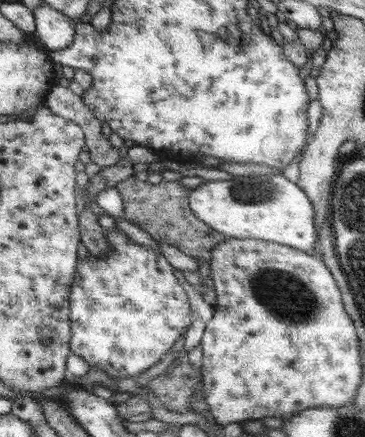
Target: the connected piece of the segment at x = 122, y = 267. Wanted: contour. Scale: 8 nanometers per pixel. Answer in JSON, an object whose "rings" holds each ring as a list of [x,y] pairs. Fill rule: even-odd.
{"rings":[[[105,230],[105,236],[109,243],[106,255],[89,253],[77,261],[76,277],[69,295],[69,319],[73,330],[70,351],[85,359],[89,367],[105,371],[112,379],[138,377],[149,367],[158,365],[158,361],[170,353],[174,343],[186,333],[190,323],[188,294],[163,254],[134,243],[122,230]]]}

